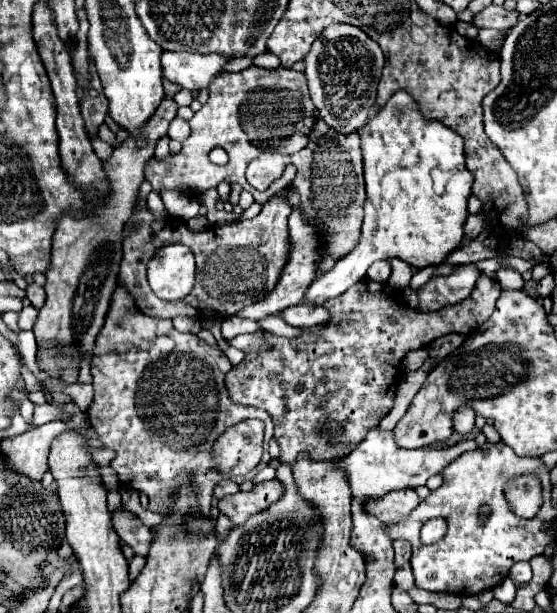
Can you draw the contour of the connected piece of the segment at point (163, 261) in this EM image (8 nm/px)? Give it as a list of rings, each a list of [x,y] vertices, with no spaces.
[[[187,246],[161,248],[147,268],[151,290],[165,300],[181,300],[195,284],[195,258]]]

